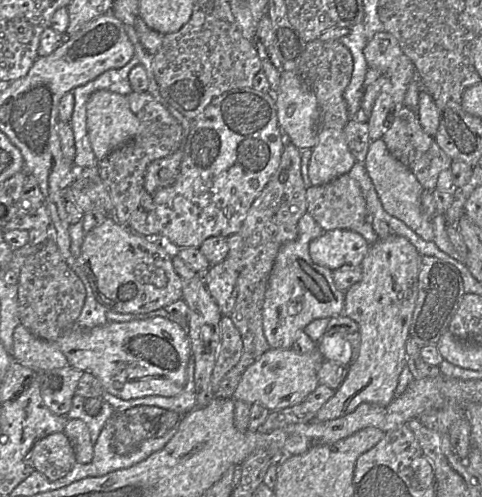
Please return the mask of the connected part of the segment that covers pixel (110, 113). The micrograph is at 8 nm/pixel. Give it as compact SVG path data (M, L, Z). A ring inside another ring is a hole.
M98 90L87 101L88 138L98 161L137 136L141 132L141 123L131 111L127 95Z

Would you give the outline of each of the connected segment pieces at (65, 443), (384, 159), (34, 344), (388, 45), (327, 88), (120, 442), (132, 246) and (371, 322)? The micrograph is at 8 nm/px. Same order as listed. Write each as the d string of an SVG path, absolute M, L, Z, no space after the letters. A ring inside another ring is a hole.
M63 432L50 434L34 443L25 464L49 481L63 478L76 463L74 449Z
M382 139L370 142L364 166L376 190L383 209L399 219L425 241L434 240L432 220L428 219L421 209L423 187L415 175L388 151Z
M22 324L13 333L12 358L35 373L69 366L66 356L54 342L36 337Z
M378 32L366 44L363 50L368 68L387 73L392 62L404 55L397 39L388 32Z
M314 39L306 43L297 73L314 92L320 109L320 128L344 130L350 120L344 91L353 72L353 58L349 49L339 40Z
M146 405L115 413L111 448L119 455L129 454L144 440L165 435L181 418L177 412Z
M107 217L85 234L80 261L95 299L107 310L147 313L182 298L182 282L174 270L166 240L149 241L120 225L113 217Z
M392 234L378 239L360 265L362 278L344 293L343 314L359 326L358 355L335 394L316 414L316 420L329 421L353 412L362 403L386 406L395 399L399 376L406 367L406 342L418 295L421 255L406 238Z

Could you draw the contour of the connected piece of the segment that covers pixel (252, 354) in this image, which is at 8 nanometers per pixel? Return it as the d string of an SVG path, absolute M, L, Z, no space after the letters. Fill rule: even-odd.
M288 142L278 168L253 201L241 228L227 238L228 256L238 261L237 296L229 317L241 335L243 352L239 362L219 383L215 397L232 398L245 370L271 349L263 332L265 292L280 248L297 238L298 222L307 212L306 188L301 175L301 151Z

